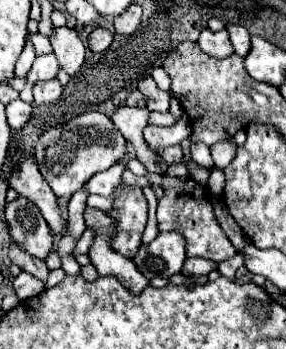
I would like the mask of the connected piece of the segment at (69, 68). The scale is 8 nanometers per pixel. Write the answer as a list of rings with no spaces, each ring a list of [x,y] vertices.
[[[66,25],[55,28],[50,41],[52,41],[54,55],[58,57],[60,67],[68,75],[74,75],[80,69],[80,65],[84,63],[84,53],[86,53],[86,47],[84,47],[80,35],[76,33],[76,29],[70,29]]]

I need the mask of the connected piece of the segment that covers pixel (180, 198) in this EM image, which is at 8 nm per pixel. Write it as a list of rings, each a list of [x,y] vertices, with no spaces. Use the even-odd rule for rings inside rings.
[[[164,177],[164,197],[158,201],[158,227],[160,231],[178,231],[186,239],[186,257],[204,257],[210,261],[226,261],[234,257],[238,251],[234,245],[228,241],[224,235],[222,227],[218,225],[212,205],[208,201],[208,195],[202,185],[196,181],[180,181],[180,179],[170,179]]]

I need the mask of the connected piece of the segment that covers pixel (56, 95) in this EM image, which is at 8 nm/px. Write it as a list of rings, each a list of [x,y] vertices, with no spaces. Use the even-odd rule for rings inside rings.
[[[58,79],[42,81],[34,85],[34,103],[56,103],[62,95],[62,85]]]

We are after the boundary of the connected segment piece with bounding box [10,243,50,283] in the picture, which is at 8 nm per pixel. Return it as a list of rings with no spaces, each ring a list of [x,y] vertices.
[[[14,243],[10,245],[10,259],[12,259],[12,263],[16,263],[22,271],[26,271],[26,273],[34,275],[36,279],[40,279],[42,283],[46,283],[50,269],[46,267],[44,261],[38,261],[36,257],[28,257],[28,253],[22,253],[22,249],[18,249]]]

